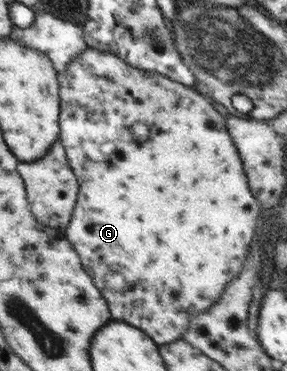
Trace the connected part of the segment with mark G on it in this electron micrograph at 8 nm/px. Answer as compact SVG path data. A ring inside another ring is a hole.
M88 48L64 71L60 71L59 77L60 141L64 144L70 164L80 181L78 203L69 226L64 230L65 235L72 241L73 248L80 253L85 268L104 293L114 320L125 321L144 330L158 345L179 341L184 338L192 320L219 303L228 284L243 272L248 260L249 244L256 238L262 218L265 216L260 201L252 193L244 159L232 139L232 133L229 132L227 117L215 110L210 97L204 96L194 87L177 81L171 82L171 79L164 74L135 68L124 58L117 57L117 54L101 52L97 48ZM137 122L149 128L148 137L143 142L131 134L131 126Z

